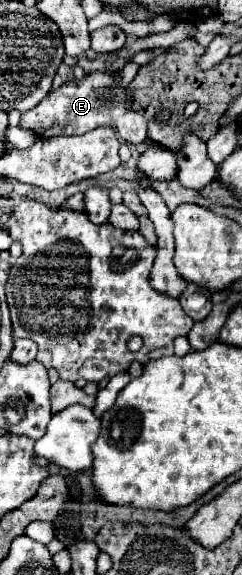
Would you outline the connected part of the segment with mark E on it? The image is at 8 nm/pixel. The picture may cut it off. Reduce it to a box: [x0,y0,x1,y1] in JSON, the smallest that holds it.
[18,71,148,143]

